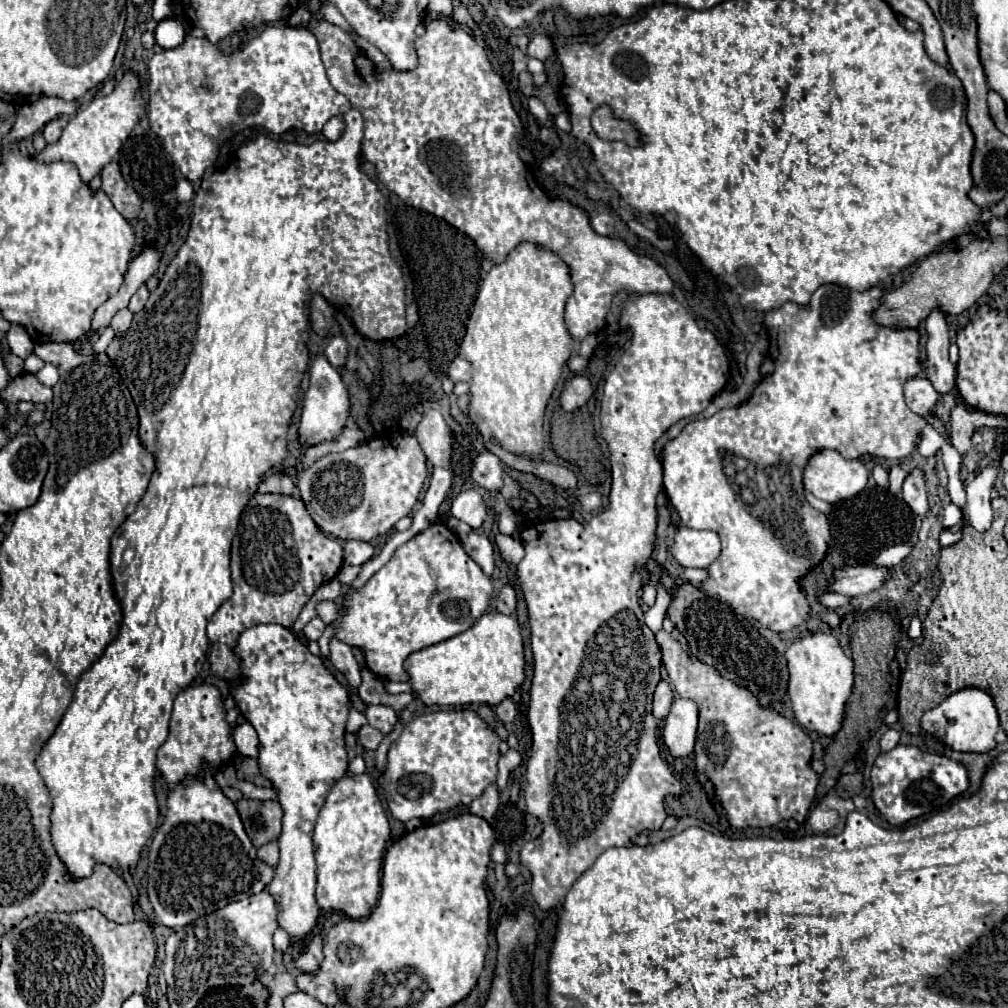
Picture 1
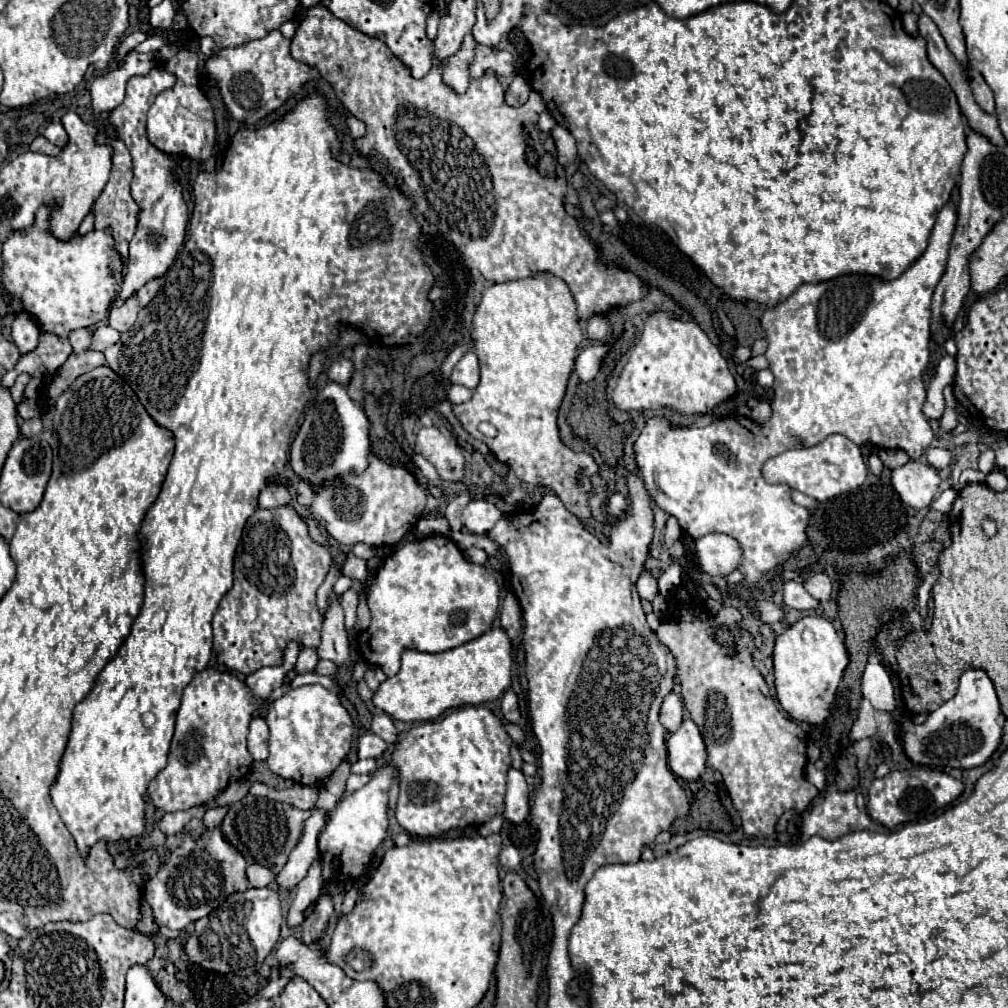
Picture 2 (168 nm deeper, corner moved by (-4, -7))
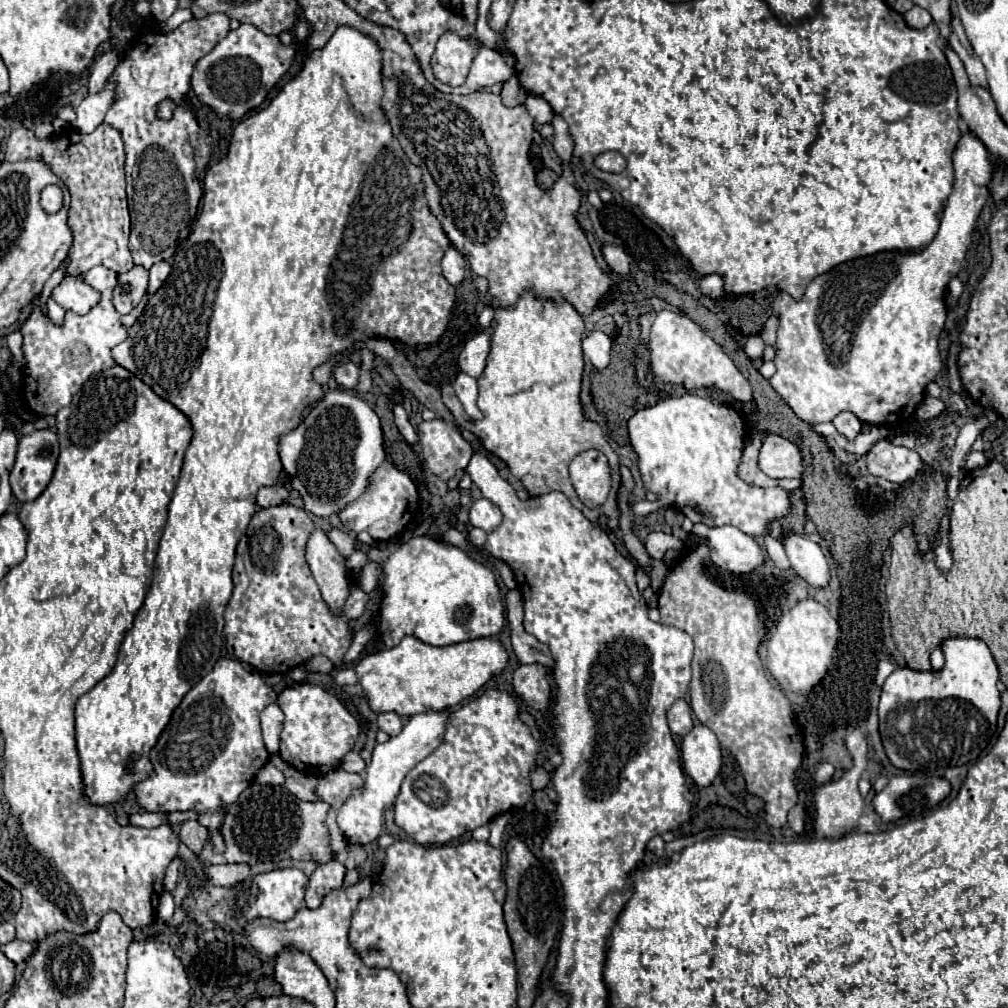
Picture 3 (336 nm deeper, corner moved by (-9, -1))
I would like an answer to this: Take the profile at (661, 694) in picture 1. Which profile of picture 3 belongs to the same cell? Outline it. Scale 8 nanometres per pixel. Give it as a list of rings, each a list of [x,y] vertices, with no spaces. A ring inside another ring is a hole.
[[[677,700],[667,712],[667,722],[669,722],[669,728],[673,734],[685,736],[685,732],[689,732],[689,728],[693,728],[689,704],[685,700]]]

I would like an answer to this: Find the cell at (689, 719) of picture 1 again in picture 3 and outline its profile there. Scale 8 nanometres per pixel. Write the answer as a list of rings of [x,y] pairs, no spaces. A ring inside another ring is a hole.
[[[697,724],[681,740],[681,758],[685,772],[697,786],[711,786],[721,768],[721,746],[715,732],[703,724]]]

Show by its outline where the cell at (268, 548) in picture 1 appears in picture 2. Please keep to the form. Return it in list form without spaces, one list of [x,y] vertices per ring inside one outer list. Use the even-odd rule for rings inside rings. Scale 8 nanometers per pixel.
[[[258,508],[248,518],[236,550],[234,586],[222,598],[214,614],[212,628],[218,664],[226,666],[230,672],[248,676],[264,666],[280,666],[288,640],[300,640],[316,648],[320,644],[316,590],[330,572],[330,566],[344,566],[344,562],[344,550],[312,540],[306,522],[294,508]],[[288,568],[294,570],[290,586]]]

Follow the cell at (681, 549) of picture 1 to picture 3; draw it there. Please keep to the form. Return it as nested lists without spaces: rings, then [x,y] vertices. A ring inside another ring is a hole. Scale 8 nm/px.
[[[695,524],[693,534],[707,540],[711,548],[711,560],[733,574],[749,574],[765,564],[761,546],[753,536],[741,532],[735,526],[707,528],[705,524]]]

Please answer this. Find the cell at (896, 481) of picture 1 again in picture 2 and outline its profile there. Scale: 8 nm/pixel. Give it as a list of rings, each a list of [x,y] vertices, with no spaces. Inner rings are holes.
[[[880,450],[880,460],[882,460],[882,464],[888,468],[888,470],[894,470],[896,466],[904,466],[904,462],[908,462],[910,458],[904,454],[904,452],[900,452],[900,450]]]

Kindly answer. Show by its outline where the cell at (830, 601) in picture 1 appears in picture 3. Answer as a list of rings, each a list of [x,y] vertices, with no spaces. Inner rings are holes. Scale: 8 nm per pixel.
[[[767,532],[763,538],[765,538],[765,548],[767,548],[767,554],[769,554],[769,560],[773,560],[779,568],[787,570],[787,568],[789,568],[789,560],[787,560],[787,556],[785,556],[785,550],[783,550],[781,542],[775,540],[769,532]]]

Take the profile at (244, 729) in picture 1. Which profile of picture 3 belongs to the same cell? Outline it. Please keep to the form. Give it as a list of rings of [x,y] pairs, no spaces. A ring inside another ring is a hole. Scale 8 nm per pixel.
[[[269,704],[263,712],[261,712],[261,730],[263,730],[263,740],[265,746],[271,754],[279,752],[279,734],[283,728],[283,712],[277,704]]]

